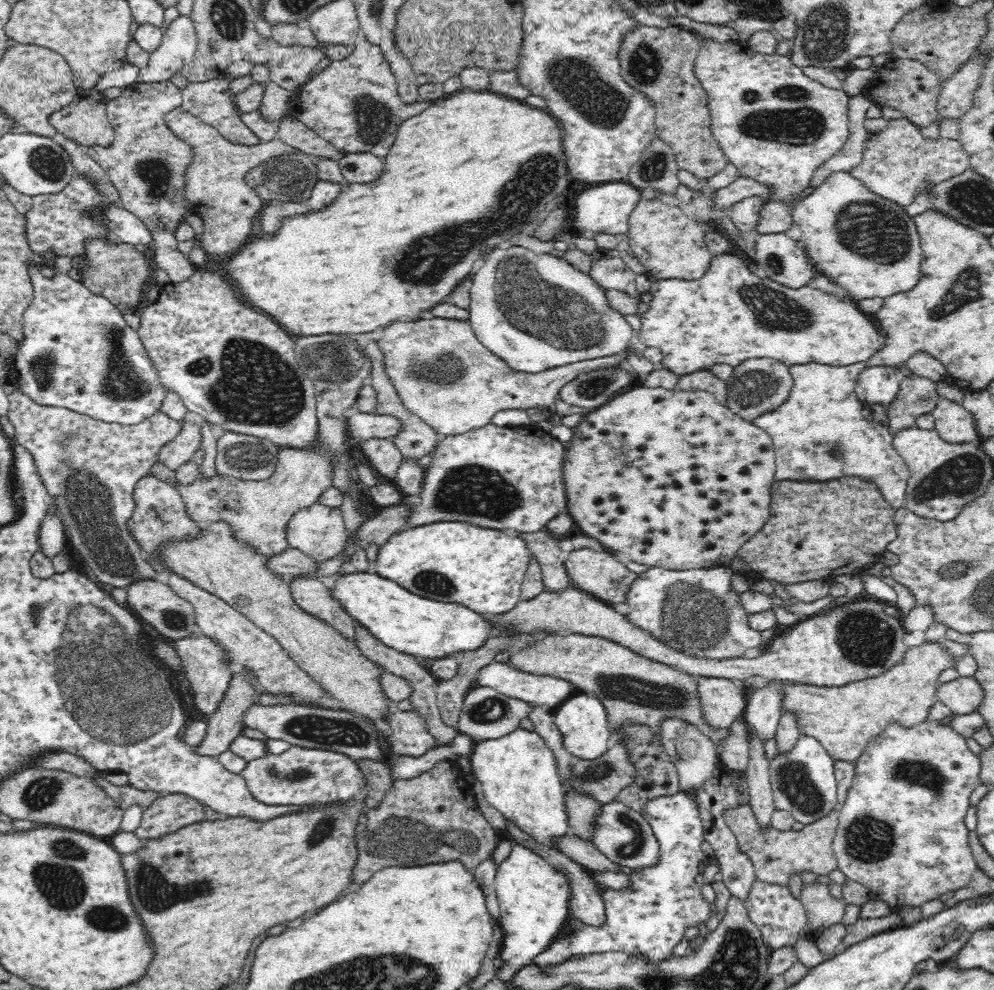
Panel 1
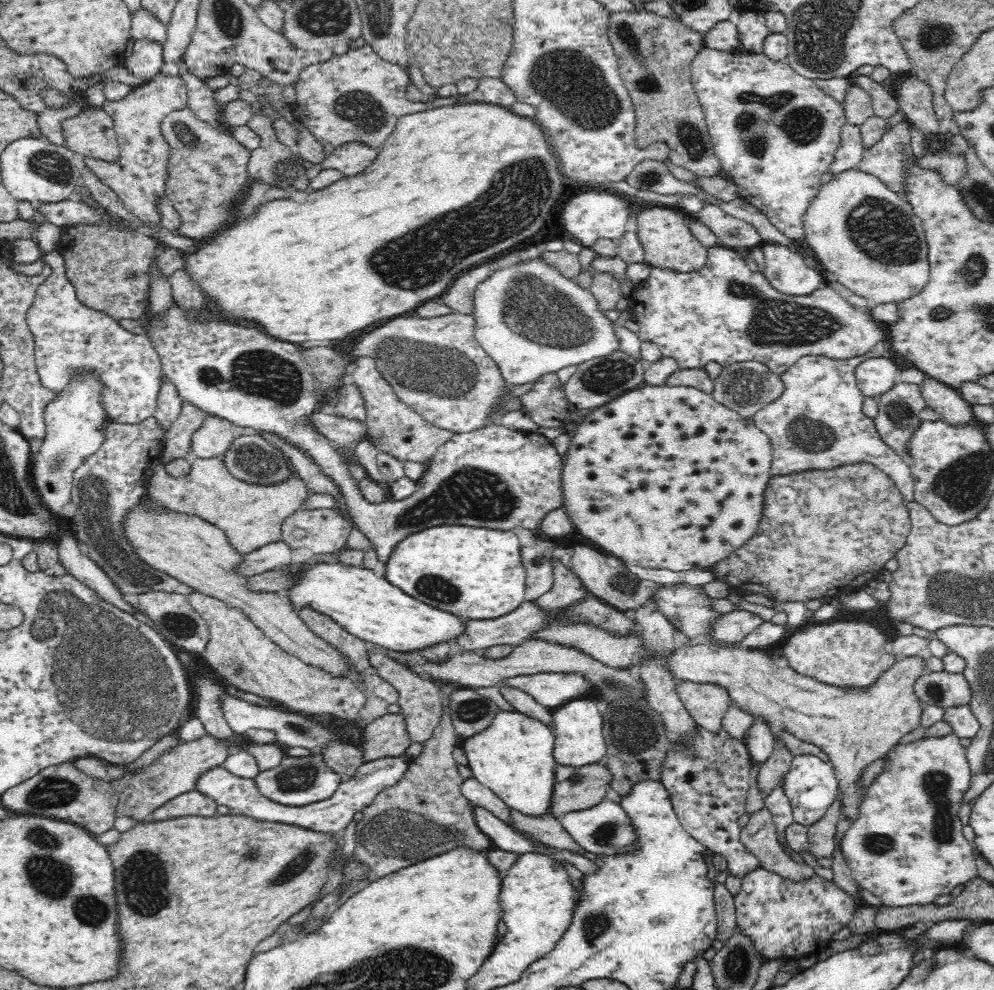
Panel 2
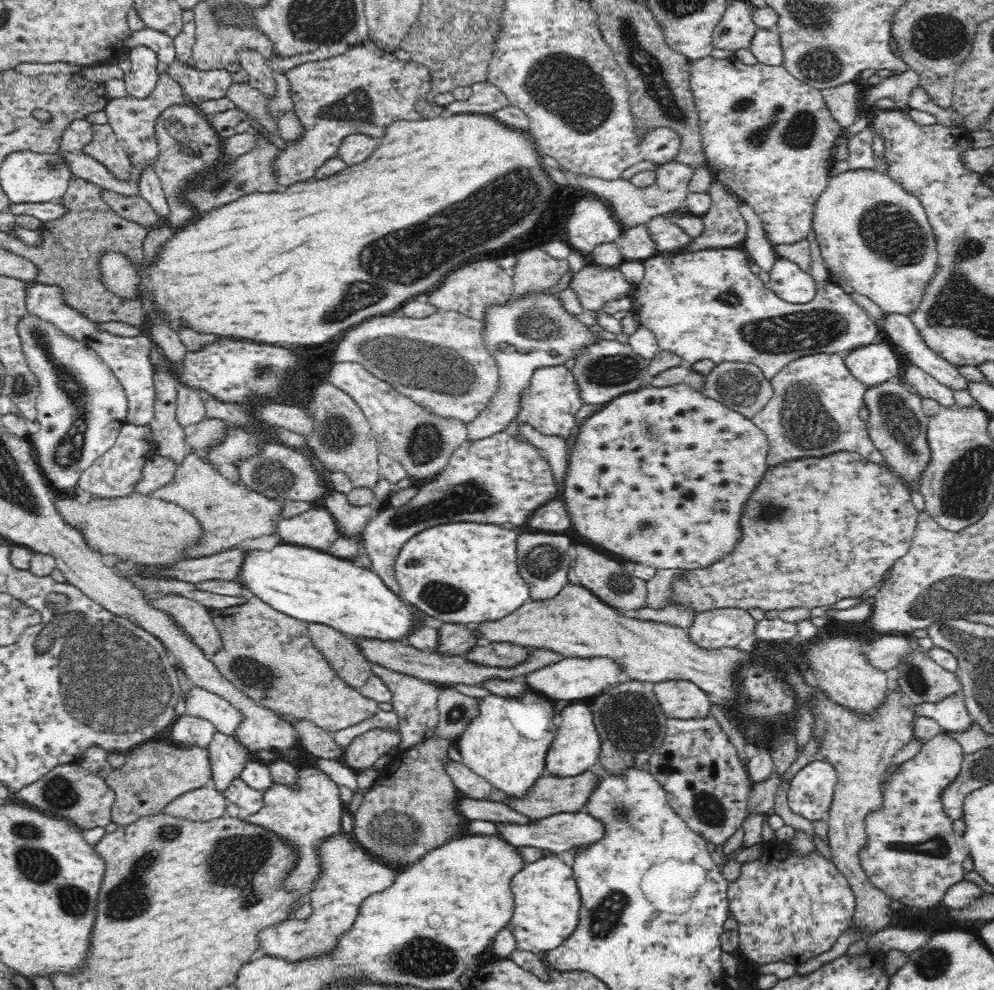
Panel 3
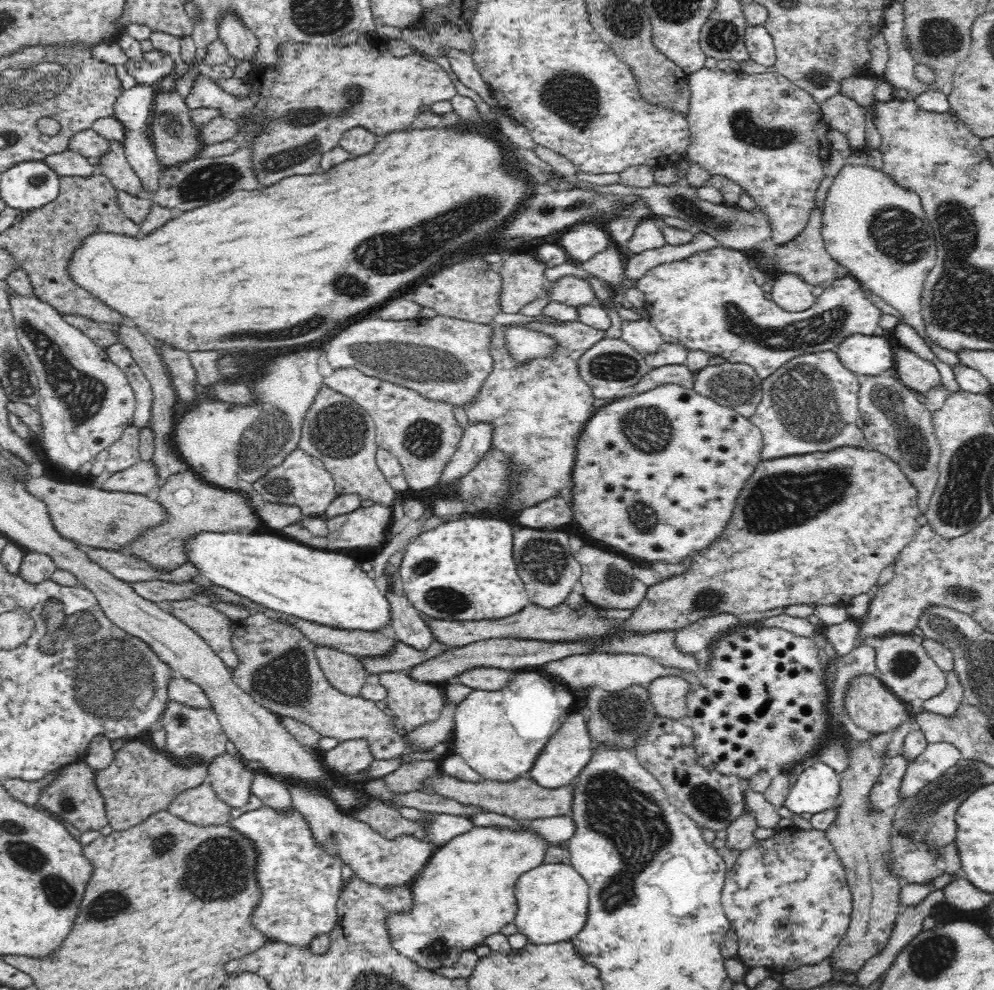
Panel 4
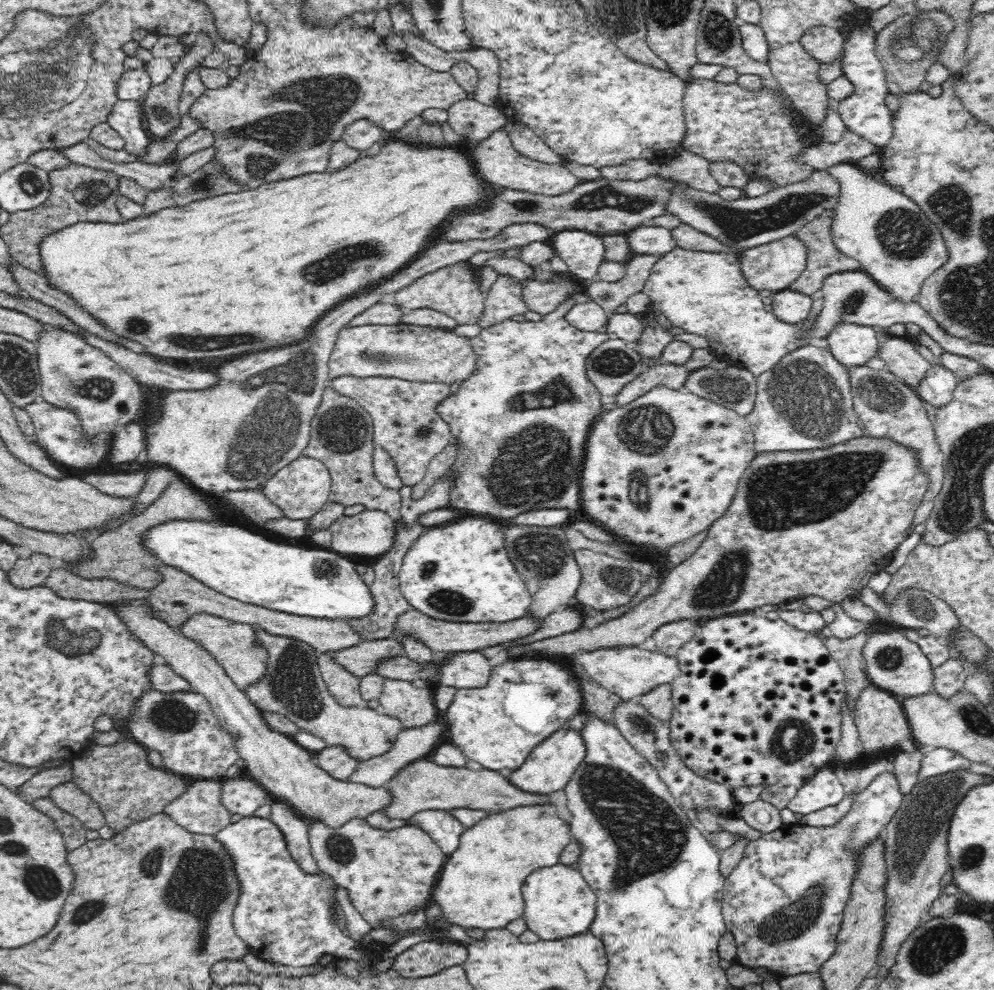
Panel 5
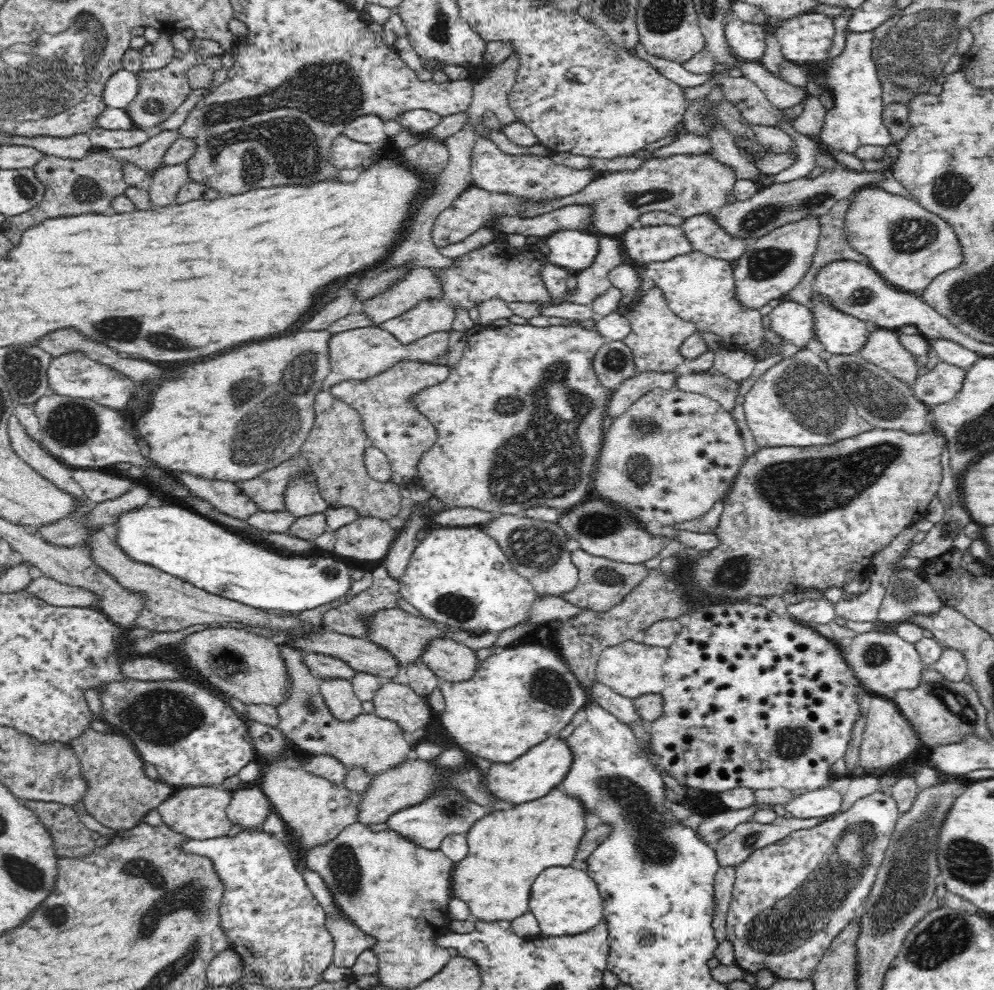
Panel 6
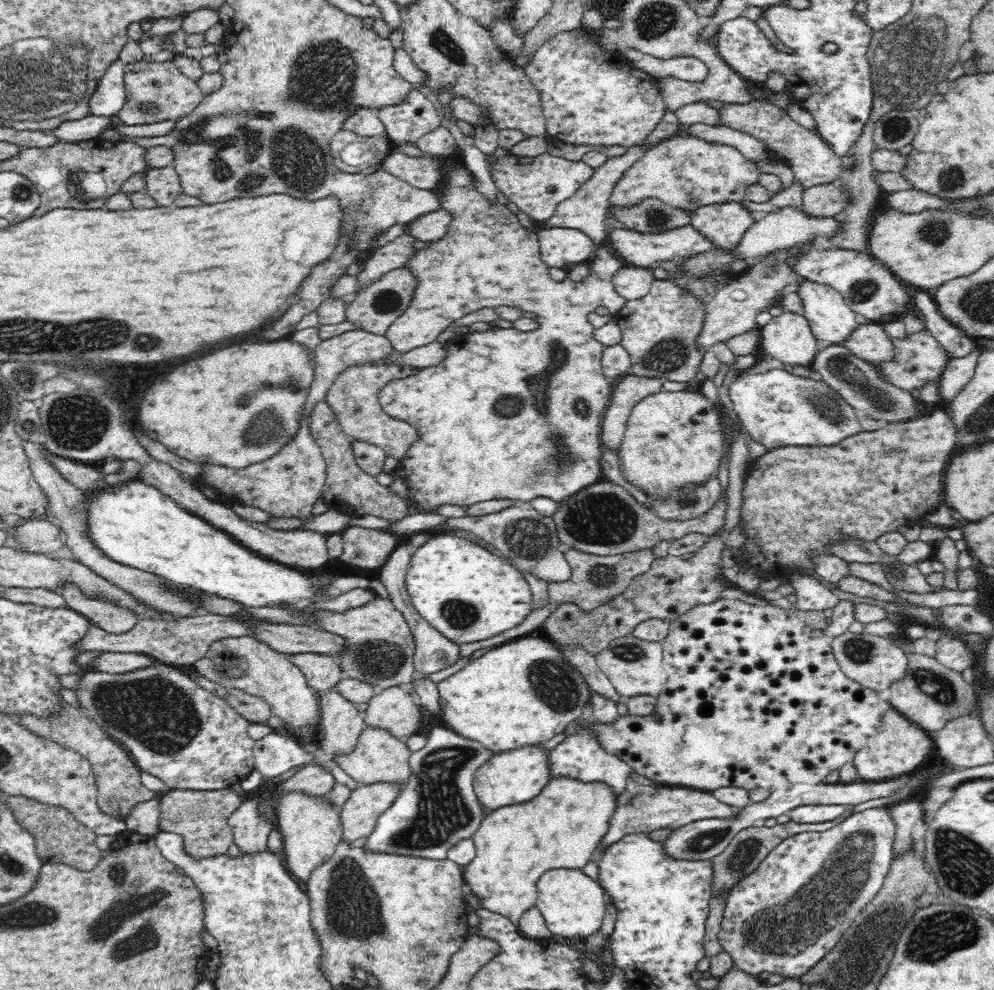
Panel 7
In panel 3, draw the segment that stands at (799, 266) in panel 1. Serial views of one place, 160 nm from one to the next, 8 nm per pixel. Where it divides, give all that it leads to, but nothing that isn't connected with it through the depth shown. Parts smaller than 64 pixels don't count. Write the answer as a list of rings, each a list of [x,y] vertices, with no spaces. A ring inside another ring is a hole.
[[[777,258],[769,275],[767,288],[784,302],[806,304],[816,297],[818,285],[812,280],[810,273],[790,260]]]

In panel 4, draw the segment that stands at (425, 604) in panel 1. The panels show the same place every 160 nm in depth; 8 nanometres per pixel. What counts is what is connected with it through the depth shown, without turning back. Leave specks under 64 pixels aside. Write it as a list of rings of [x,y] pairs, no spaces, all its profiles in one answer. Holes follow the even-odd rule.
[[[196,532],[184,538],[186,564],[192,564],[209,583],[227,588],[272,611],[346,630],[382,630],[391,622],[390,605],[380,582],[362,571],[359,560],[337,551],[309,547],[296,540],[262,532]]]

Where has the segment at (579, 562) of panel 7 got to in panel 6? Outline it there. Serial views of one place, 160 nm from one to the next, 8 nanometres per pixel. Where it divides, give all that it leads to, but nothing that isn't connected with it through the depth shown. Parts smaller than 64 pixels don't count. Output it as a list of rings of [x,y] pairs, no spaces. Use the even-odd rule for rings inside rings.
[[[582,549],[570,552],[571,560],[578,569],[578,582],[570,592],[560,594],[564,601],[583,609],[596,612],[606,612],[612,606],[622,602],[624,596],[632,590],[648,574],[648,568],[643,564],[629,564],[609,560],[600,556],[591,556]]]

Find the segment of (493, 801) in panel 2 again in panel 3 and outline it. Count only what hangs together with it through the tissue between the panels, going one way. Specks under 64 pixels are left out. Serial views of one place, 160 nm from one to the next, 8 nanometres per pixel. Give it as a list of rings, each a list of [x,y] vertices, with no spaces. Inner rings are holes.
[[[447,759],[447,766],[445,766],[449,778],[453,781],[454,787],[460,791],[460,794],[472,799],[488,800],[491,798],[492,786],[477,776],[464,763],[455,762]]]

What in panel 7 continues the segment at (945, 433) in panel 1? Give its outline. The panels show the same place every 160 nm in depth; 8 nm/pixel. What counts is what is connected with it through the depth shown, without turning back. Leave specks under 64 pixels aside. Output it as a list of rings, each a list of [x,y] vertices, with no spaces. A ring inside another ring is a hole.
[[[871,322],[859,324],[841,345],[848,348],[855,356],[873,364],[895,358],[893,343],[888,338],[880,323]]]

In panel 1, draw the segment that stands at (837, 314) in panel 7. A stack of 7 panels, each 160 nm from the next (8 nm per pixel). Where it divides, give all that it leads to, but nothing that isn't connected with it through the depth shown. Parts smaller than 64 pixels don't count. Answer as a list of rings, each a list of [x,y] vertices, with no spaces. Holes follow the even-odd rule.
[[[867,366],[859,374],[856,394],[861,401],[886,406],[896,398],[900,379],[897,366]]]

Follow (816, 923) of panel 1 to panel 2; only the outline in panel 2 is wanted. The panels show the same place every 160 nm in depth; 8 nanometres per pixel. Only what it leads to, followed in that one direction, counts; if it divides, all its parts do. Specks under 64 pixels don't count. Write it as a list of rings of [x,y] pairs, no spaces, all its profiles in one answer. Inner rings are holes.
[[[768,809],[760,810],[750,815],[749,820],[748,825],[741,830],[740,843],[760,861],[762,867],[790,880],[802,880],[802,878],[814,876],[815,873],[812,866],[805,862],[794,861],[780,847],[780,844],[777,842],[777,829],[773,816]]]

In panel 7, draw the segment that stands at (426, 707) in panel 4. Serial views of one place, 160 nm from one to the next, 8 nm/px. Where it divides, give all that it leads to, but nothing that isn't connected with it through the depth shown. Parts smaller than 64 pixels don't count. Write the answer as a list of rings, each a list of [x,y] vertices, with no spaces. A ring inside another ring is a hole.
[[[390,687],[372,697],[365,714],[365,727],[382,728],[401,740],[418,732],[422,722],[420,706],[404,687]]]

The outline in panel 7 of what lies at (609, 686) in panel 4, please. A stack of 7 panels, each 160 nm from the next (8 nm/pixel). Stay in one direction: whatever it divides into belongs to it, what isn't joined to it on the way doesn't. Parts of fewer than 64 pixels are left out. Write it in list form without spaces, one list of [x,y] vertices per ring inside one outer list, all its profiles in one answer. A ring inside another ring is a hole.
[[[630,634],[615,638],[608,646],[595,654],[599,669],[608,677],[614,689],[622,698],[632,698],[638,695],[657,697],[667,682],[663,668],[663,644],[648,642]]]

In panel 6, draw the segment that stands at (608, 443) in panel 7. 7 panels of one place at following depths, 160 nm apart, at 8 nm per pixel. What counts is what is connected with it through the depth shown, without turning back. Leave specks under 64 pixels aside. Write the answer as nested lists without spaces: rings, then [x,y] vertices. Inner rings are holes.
[[[648,371],[638,374],[620,382],[619,386],[610,393],[607,404],[608,415],[616,420],[622,414],[626,414],[631,404],[634,404],[641,396],[652,389],[674,388],[677,375],[674,373]]]

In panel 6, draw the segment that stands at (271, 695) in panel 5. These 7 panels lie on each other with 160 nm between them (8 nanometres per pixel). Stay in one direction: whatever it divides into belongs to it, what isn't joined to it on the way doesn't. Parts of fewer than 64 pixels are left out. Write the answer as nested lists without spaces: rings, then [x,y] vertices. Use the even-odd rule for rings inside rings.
[[[285,643],[281,645],[281,655],[291,678],[291,695],[276,708],[276,728],[279,728],[290,741],[310,753],[336,757],[336,760],[347,766],[348,770],[364,770],[373,777],[408,762],[408,752],[412,745],[404,738],[404,731],[400,729],[400,725],[375,714],[362,713],[348,722],[332,717],[320,695],[320,680],[312,675],[312,671],[302,661],[306,655],[304,651],[288,647]]]

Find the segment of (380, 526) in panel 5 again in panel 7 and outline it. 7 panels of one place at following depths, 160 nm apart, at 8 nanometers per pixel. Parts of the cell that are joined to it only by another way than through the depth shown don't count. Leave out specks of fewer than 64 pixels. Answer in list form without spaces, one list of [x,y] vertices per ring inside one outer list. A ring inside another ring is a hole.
[[[348,526],[340,534],[343,553],[339,562],[368,570],[384,566],[401,541],[386,530],[360,526]]]

